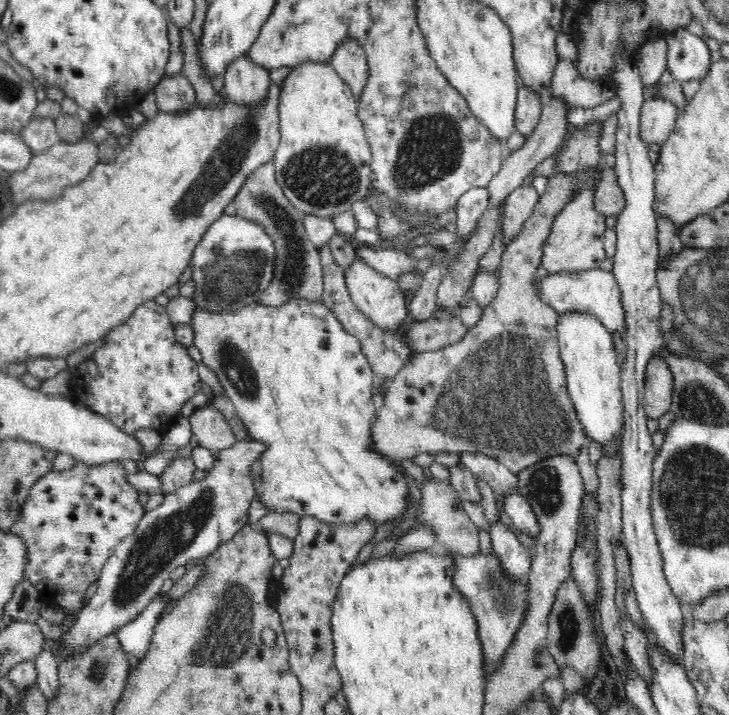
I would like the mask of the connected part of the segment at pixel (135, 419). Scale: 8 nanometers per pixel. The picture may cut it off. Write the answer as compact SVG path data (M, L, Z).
M154 300L140 304L122 324L118 324L104 336L103 347L96 348L94 354L81 362L72 372L76 384L71 387L70 399L76 404L84 404L92 412L97 412L112 421L122 432L132 437L136 432L147 430L158 431L162 426L172 423L184 404L199 391L201 384L198 365L188 355L188 349L174 339L175 325L166 312L166 307L156 304Z

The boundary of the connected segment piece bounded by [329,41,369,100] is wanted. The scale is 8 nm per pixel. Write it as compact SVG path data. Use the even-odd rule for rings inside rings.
M349 41L340 46L329 64L352 89L356 99L360 99L368 83L369 70L365 50L358 41Z

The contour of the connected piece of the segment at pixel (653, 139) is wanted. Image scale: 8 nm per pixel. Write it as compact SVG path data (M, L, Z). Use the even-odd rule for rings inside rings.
M648 98L648 102L643 103L639 120L640 139L645 144L663 143L675 127L677 117L678 108L666 98Z

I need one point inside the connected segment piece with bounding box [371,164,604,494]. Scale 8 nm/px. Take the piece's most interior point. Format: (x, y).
(500, 391)

